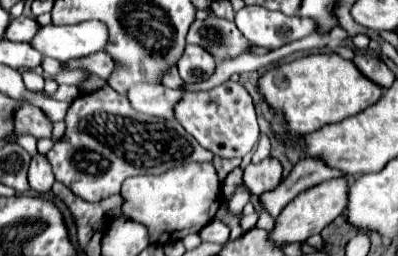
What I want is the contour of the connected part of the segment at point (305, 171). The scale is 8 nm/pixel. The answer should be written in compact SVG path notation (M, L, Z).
M301 157L293 165L291 173L275 189L259 195L259 203L275 219L281 213L281 209L291 199L295 199L301 191L311 189L327 179L333 179L333 177L341 177L341 171L329 167L319 157Z

